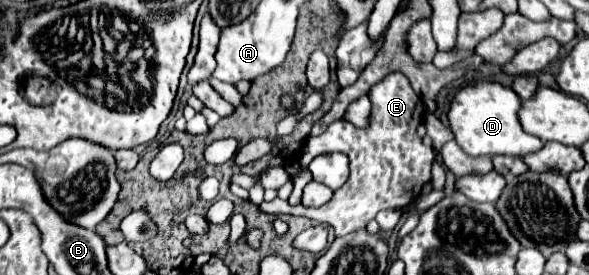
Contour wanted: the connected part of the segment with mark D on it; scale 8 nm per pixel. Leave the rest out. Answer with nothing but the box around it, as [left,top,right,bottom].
[449,81,543,157]

